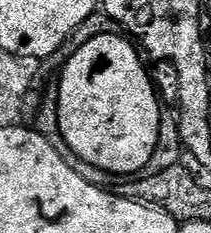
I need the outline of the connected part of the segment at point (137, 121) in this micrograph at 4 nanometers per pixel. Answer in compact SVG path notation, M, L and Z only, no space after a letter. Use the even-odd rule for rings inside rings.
M102 34L77 48L77 52L61 66L63 75L59 78L57 101L60 131L69 148L89 164L96 165L100 172L108 170L111 174L138 175L157 146L161 98L155 95L155 86L151 83L138 53L140 54L140 51L126 37L119 34Z

